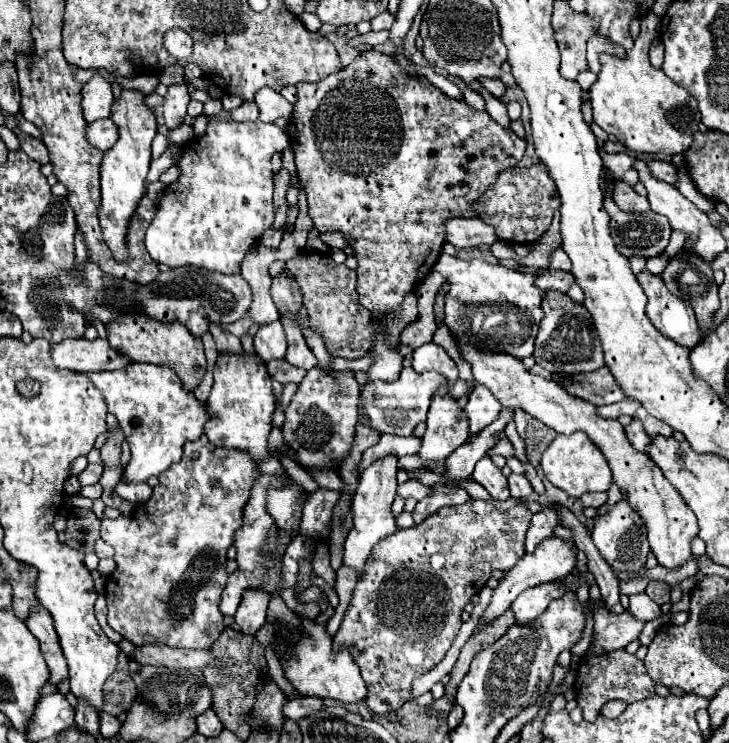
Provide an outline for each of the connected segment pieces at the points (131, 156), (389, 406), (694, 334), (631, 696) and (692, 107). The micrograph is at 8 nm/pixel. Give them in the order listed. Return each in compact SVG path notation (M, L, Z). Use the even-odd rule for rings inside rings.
M123 90L121 98L113 104L111 118L119 126L119 140L113 148L109 148L101 162L101 206L99 206L99 222L103 230L103 238L113 252L117 262L129 260L127 234L131 218L139 206L139 200L145 196L147 172L151 162L151 142L157 134L157 122L153 110L143 104L141 92Z
M403 368L399 380L391 384L365 384L361 388L365 414L371 418L371 426L377 430L389 430L397 436L413 436L415 426L425 420L429 404L441 386L447 386L447 378L435 370L417 374L413 368Z
M647 268L637 274L637 280L649 298L647 316L653 326L677 344L685 344L687 348L697 346L701 336L691 304L667 292L667 286L663 284L661 276L651 274Z
M589 646L587 654L579 662L577 680L573 688L577 704L583 708L583 718L589 722L593 722L599 716L607 700L625 700L627 704L633 704L635 700L645 700L649 696L655 696L655 682L647 674L643 660L639 660L635 654L629 654L625 648L619 648L617 652L595 654L593 646Z
M648 12L640 18L639 38L627 56L617 58L611 54L601 54L601 70L595 84L589 88L589 100L593 106L593 120L607 134L613 134L625 148L637 154L681 154L693 142L693 132L697 130L699 110L695 100L673 80L649 64L649 44L659 37L661 18Z

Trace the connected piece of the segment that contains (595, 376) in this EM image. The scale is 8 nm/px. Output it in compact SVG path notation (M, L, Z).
M607 366L589 374L573 374L571 384L563 384L563 388L571 396L579 396L595 406L613 404L613 402L621 402L627 398L623 388L615 382Z

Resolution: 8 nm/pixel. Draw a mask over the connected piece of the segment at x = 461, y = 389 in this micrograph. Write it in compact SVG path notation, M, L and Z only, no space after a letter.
M457 378L457 382L453 384L453 388L449 386L449 388L447 388L447 392L449 392L449 396L453 396L455 400L459 400L461 396L471 394L471 392L473 392L473 388L475 388L475 382L473 382L473 384L469 384L469 382L465 382L465 380Z

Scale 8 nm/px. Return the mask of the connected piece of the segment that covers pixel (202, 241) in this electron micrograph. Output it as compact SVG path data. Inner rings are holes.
M209 120L207 132L201 138L191 140L181 148L181 176L177 182L169 184L161 196L157 214L147 228L145 248L157 264L169 268L197 266L221 274L239 274L241 262L247 250L261 238L263 230L273 224L273 168L271 156L277 150L289 146L287 132L279 130L275 124L263 122L233 122L233 120ZM205 182L205 188L199 184Z

